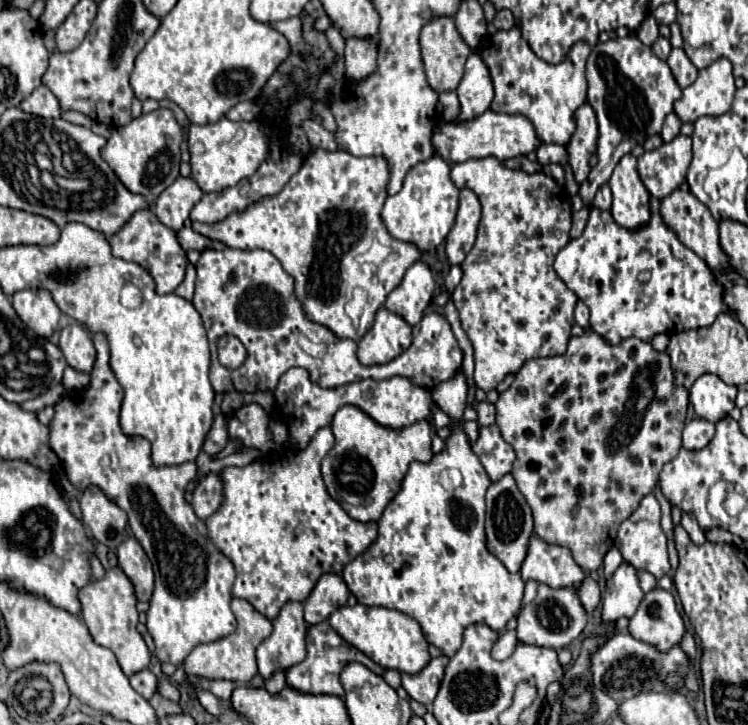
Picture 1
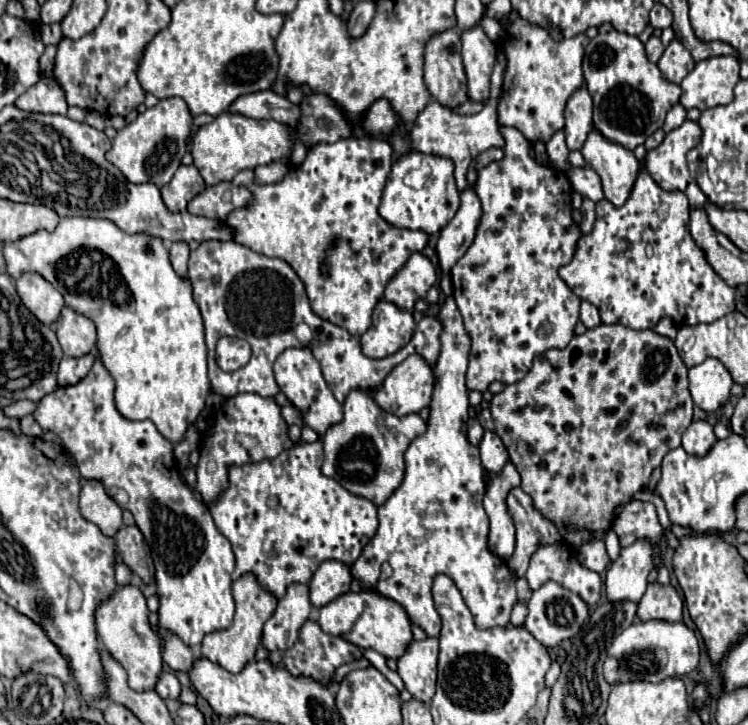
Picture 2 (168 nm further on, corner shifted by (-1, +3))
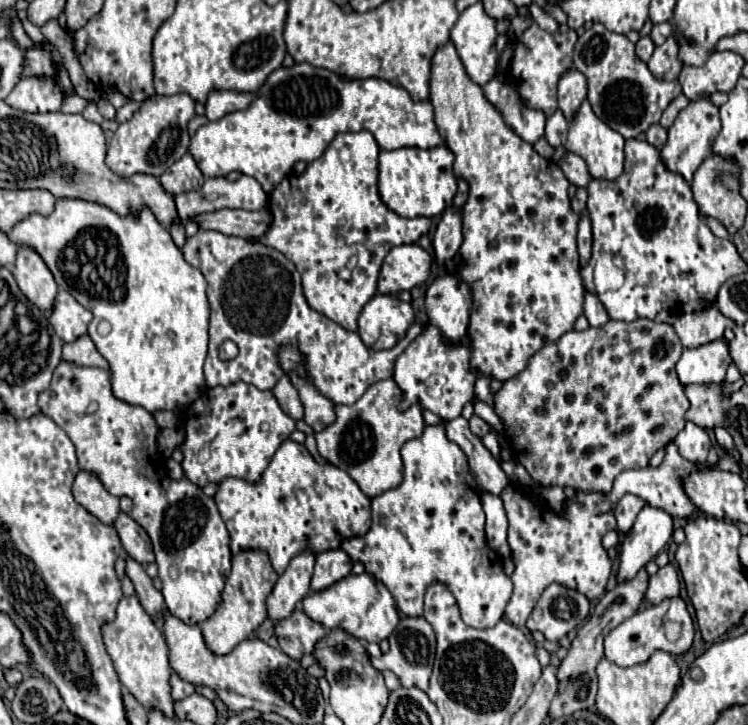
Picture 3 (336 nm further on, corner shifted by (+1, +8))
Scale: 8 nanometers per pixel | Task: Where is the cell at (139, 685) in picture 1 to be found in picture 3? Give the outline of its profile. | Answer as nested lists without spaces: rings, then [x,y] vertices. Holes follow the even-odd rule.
[[[175,672],[171,674],[169,684],[171,684],[171,696],[173,696],[173,700],[183,700],[185,696],[189,696],[189,694],[195,692],[195,686],[189,684],[189,682],[185,682],[185,680],[181,680]]]

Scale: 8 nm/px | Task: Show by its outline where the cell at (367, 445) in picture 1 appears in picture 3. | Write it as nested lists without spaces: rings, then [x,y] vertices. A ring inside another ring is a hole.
[[[393,378],[379,380],[371,384],[355,404],[335,406],[337,420],[323,432],[315,434],[321,458],[345,470],[369,498],[379,496],[385,490],[397,488],[401,484],[403,464],[399,450],[407,440],[417,438],[425,428],[421,406],[413,404],[405,412],[399,412],[397,410],[399,396],[401,392]]]

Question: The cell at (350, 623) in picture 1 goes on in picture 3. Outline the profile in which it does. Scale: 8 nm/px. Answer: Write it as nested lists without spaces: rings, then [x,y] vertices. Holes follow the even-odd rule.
[[[349,574],[343,580],[335,582],[331,588],[325,588],[321,592],[313,592],[303,600],[303,612],[323,624],[329,630],[341,628],[343,632],[355,636],[355,638],[365,638],[367,642],[381,642],[391,636],[395,626],[399,624],[399,610],[393,594],[385,588],[383,582],[375,580],[371,574]]]

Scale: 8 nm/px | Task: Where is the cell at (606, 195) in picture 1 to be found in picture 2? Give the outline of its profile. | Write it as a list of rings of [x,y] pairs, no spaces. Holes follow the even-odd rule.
[[[573,167],[573,169],[567,171],[567,175],[569,175],[569,181],[571,181],[571,187],[579,195],[583,195],[583,197],[587,197],[595,203],[603,199],[601,179],[591,167]]]

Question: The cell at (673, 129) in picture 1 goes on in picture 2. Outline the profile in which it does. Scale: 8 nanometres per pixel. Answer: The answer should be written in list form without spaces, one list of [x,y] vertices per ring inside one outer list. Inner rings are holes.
[[[677,103],[677,105],[673,105],[673,109],[667,113],[667,117],[665,117],[665,125],[663,125],[663,131],[665,133],[669,133],[669,131],[673,131],[675,127],[679,127],[683,121],[687,119],[687,111],[685,111],[685,107],[681,105],[681,103]]]

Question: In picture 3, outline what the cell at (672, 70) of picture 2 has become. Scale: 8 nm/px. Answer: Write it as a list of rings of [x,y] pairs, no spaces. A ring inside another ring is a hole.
[[[669,36],[661,46],[655,48],[647,66],[651,68],[651,74],[659,80],[677,80],[683,68],[683,62],[679,58],[679,42]]]

